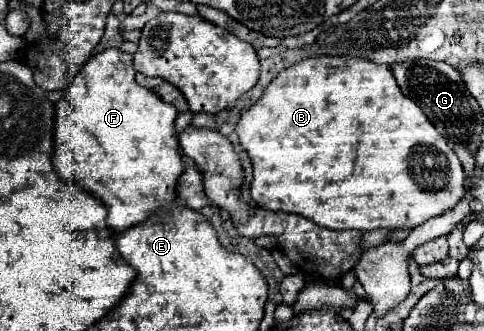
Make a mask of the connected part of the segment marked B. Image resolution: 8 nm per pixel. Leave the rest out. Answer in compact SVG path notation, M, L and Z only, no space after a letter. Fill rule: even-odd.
M306 58L296 62L294 66L282 70L262 92L262 96L242 112L240 120L236 122L236 134L240 138L240 146L248 152L252 164L252 182L250 182L250 196L252 200L266 210L272 212L292 212L300 214L318 226L330 230L376 230L376 228L414 228L422 222L430 220L452 208L464 196L464 170L458 156L450 150L442 134L434 128L434 124L424 116L424 112L402 94L398 88L390 66L378 66L374 62L366 62L364 58Z

